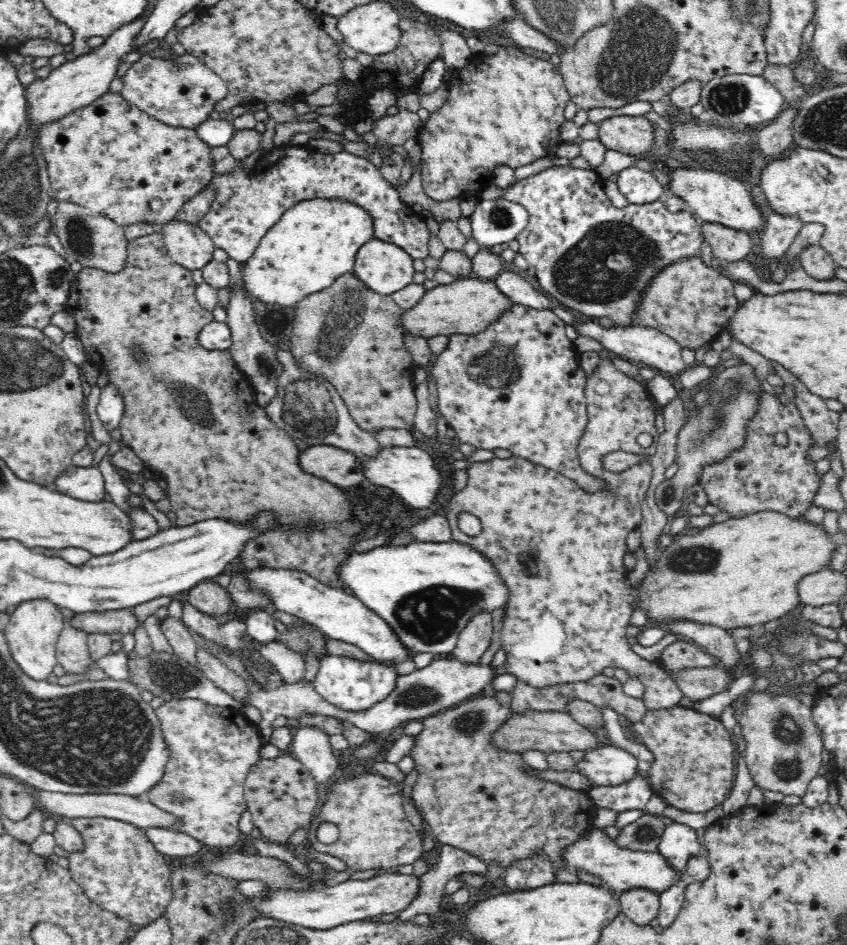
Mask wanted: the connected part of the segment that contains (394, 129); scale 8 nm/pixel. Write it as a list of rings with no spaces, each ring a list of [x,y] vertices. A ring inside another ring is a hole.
[[[398,110],[394,115],[386,115],[373,123],[371,131],[383,145],[402,146],[406,140],[419,134],[423,123],[417,113]]]

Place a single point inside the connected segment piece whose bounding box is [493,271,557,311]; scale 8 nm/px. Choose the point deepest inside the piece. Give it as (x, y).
(515, 286)

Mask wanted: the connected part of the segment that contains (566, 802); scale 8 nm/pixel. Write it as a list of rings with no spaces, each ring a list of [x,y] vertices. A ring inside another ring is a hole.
[[[482,696],[476,700],[464,701],[436,715],[421,719],[420,721],[423,724],[423,729],[418,735],[412,738],[412,747],[406,754],[406,756],[410,756],[413,759],[414,770],[417,771],[417,780],[412,790],[413,802],[420,810],[425,826],[439,845],[444,844],[460,848],[470,853],[470,855],[478,857],[480,861],[486,863],[486,866],[489,866],[494,862],[506,870],[514,863],[517,863],[522,859],[531,859],[544,851],[544,854],[542,855],[544,855],[546,859],[550,859],[550,863],[554,865],[554,869],[566,869],[565,860],[563,860],[565,850],[568,847],[571,847],[575,842],[578,842],[590,829],[594,827],[593,820],[596,818],[596,811],[598,808],[592,802],[587,791],[571,789],[570,787],[556,781],[543,779],[538,773],[534,772],[535,768],[531,768],[531,766],[526,764],[522,752],[500,750],[495,746],[493,743],[493,734],[508,719],[511,719],[513,714],[514,712],[510,708],[510,703],[502,704],[494,697],[490,698]]]

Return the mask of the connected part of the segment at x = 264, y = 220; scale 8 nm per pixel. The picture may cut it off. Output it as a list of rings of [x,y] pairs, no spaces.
[[[287,145],[268,150],[252,166],[245,167],[236,160],[230,172],[216,173],[211,182],[214,200],[198,225],[213,240],[215,248],[225,250],[240,265],[254,254],[266,232],[290,208],[306,199],[334,199],[358,205],[373,219],[374,238],[398,245],[416,260],[430,256],[428,242],[432,234],[423,216],[400,199],[398,191],[382,177],[372,159],[344,150],[321,153],[311,146]]]

